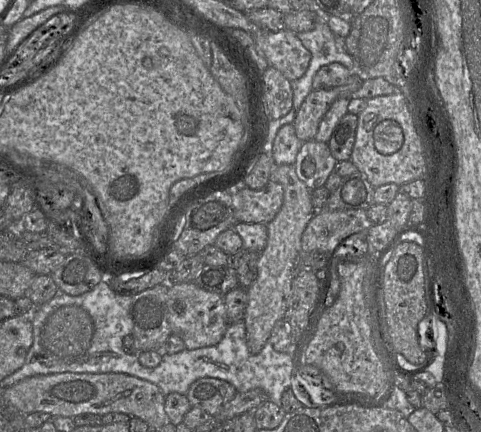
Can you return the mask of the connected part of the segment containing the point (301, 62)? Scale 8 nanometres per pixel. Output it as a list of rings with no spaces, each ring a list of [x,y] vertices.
[[[282,29],[277,32],[260,32],[253,36],[257,51],[270,67],[280,71],[290,81],[305,74],[311,61],[311,53],[296,33]]]

